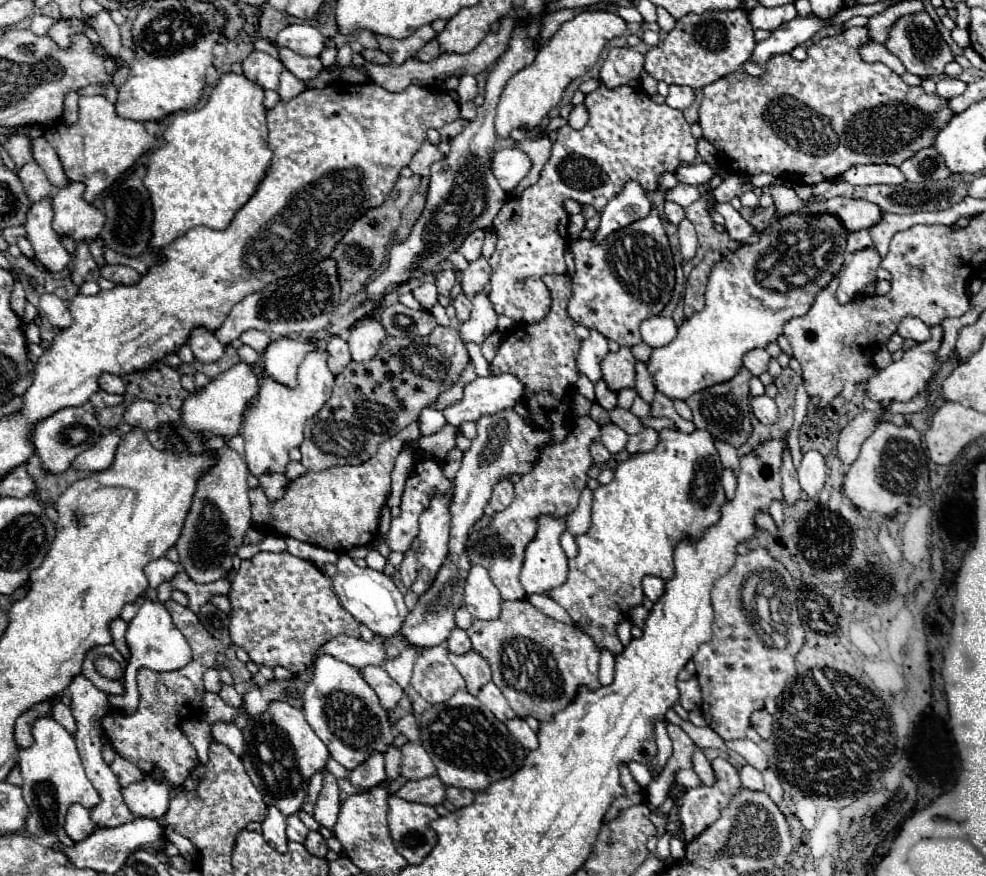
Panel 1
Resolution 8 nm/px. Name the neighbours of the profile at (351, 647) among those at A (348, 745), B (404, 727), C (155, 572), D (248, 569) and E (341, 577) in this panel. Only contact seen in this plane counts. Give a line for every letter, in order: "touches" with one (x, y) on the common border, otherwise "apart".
A: touches (337, 659)
B: apart
C: apart
D: touches (333, 638)
E: touches (380, 635)

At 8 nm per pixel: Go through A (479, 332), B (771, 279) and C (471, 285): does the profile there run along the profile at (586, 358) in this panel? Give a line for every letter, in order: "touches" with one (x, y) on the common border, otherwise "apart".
A: apart
B: apart
C: apart

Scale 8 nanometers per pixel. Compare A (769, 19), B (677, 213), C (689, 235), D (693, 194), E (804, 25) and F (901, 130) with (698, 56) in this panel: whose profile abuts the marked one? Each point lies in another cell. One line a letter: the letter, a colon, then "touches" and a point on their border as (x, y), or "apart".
A: touches (749, 21)
B: apart
C: apart
D: apart
E: touches (753, 50)
F: touches (719, 78)

